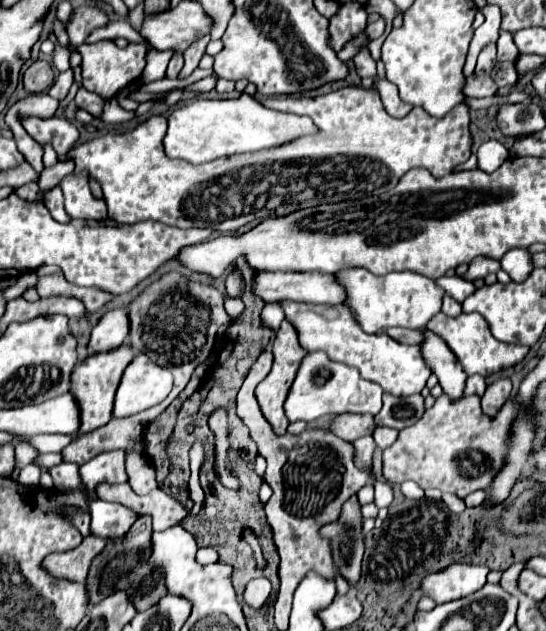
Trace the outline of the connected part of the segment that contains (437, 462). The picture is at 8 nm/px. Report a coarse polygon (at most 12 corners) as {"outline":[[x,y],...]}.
{"outline":[[446,395],[382,453],[388,483],[458,497],[502,463],[510,399]]}

